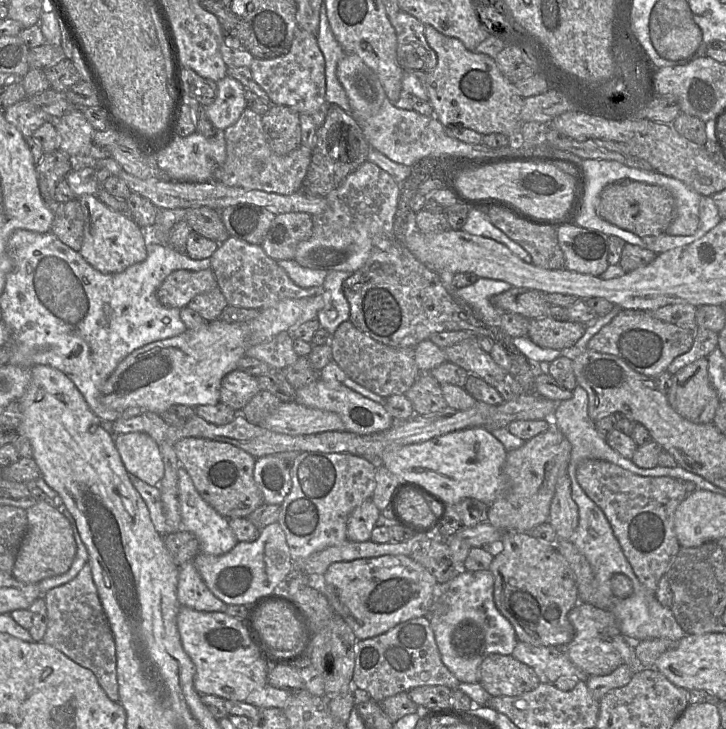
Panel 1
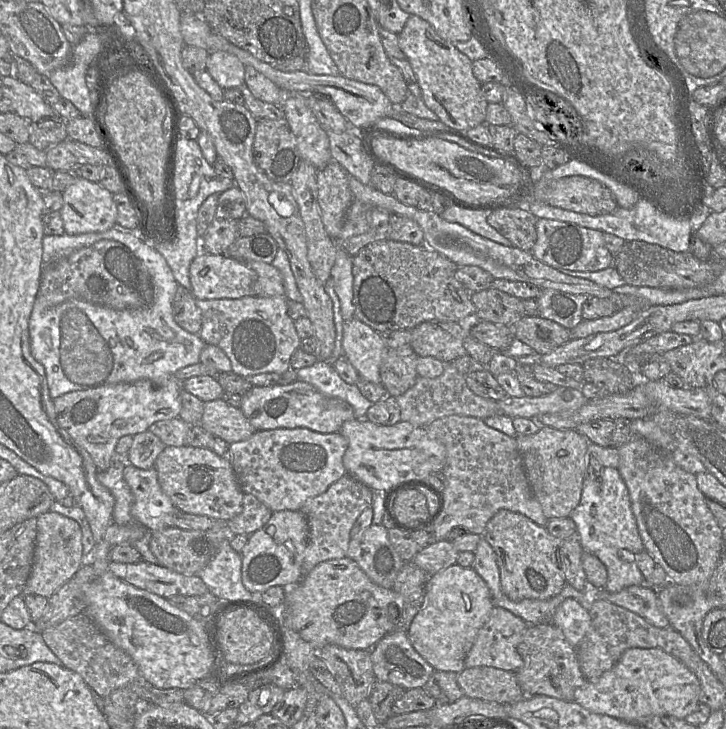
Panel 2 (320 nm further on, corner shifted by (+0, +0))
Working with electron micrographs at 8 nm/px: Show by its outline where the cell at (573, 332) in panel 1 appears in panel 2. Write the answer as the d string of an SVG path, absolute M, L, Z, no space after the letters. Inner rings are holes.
M523 316L511 326L514 335L540 355L548 354L567 343L570 330L540 316Z

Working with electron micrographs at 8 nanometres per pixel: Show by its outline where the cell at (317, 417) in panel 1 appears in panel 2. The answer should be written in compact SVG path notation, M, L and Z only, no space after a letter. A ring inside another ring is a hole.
M221 399L204 403L200 425L229 444L246 440L256 432L240 408Z

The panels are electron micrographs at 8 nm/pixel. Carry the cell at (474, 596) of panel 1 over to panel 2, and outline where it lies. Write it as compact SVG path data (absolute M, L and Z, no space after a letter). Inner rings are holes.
M484 535L474 551L475 560L473 568L487 583L492 597L500 596L503 592L500 585L500 570L497 564L496 555Z

